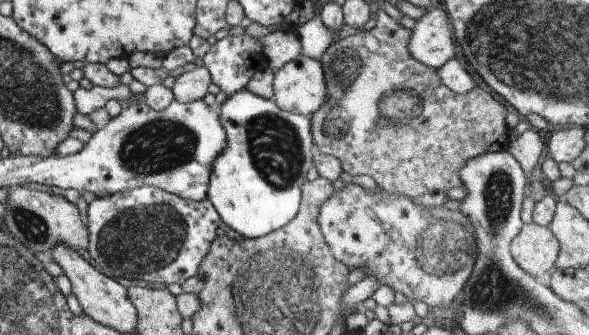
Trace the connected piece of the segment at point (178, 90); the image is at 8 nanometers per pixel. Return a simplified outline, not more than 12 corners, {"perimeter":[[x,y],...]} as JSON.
{"perimeter":[[204,66],[175,78],[174,101],[201,100],[212,82]]}

